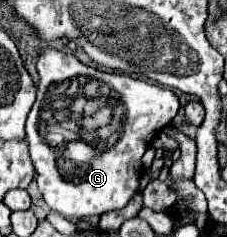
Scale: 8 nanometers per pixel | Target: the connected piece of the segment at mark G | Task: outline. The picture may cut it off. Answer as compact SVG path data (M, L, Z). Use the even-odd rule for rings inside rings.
M50 47L38 53L36 69L40 75L40 83L38 83L36 103L26 121L26 141L28 141L30 157L34 161L38 189L44 201L52 211L72 219L82 219L82 217L92 217L114 209L122 209L138 191L138 179L142 171L140 159L150 139L176 117L180 109L178 97L166 87L152 85L124 73L102 73L98 69L80 63L70 53L56 51ZM92 79L110 85L110 89L118 93L118 97L126 107L120 137L112 147L106 149L92 147L78 139L80 125L76 117L74 119L56 117L56 107L72 107L74 95L70 91L80 91L82 83ZM60 159L68 159L68 161L60 161Z

